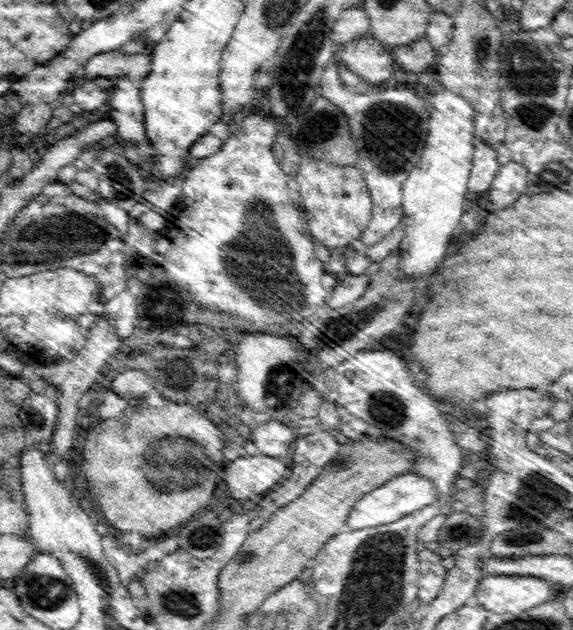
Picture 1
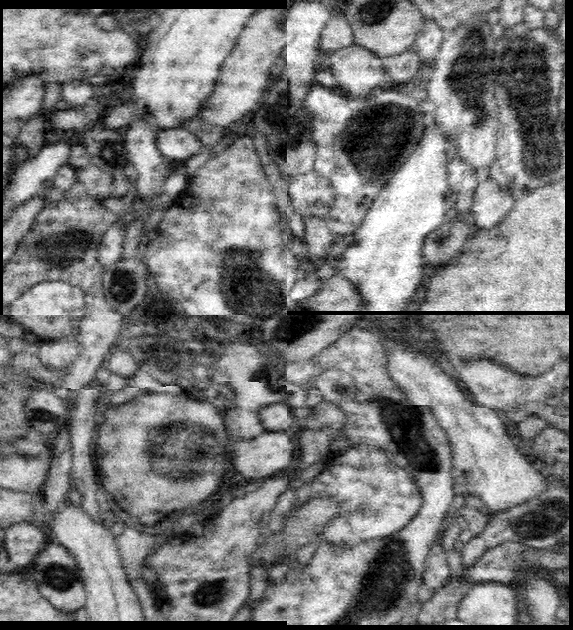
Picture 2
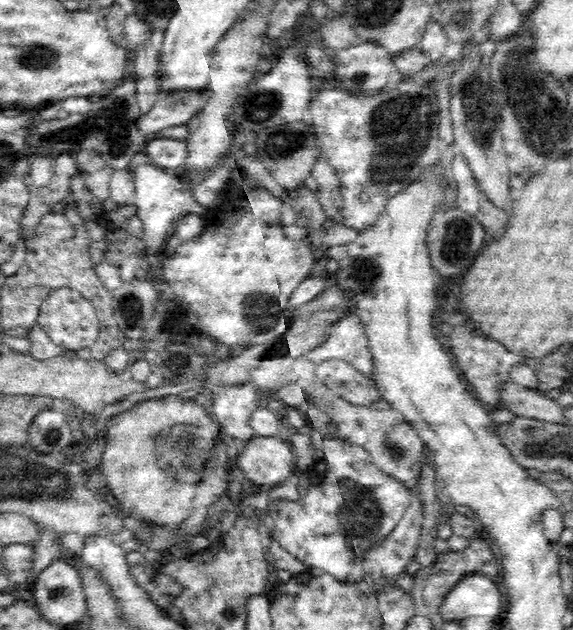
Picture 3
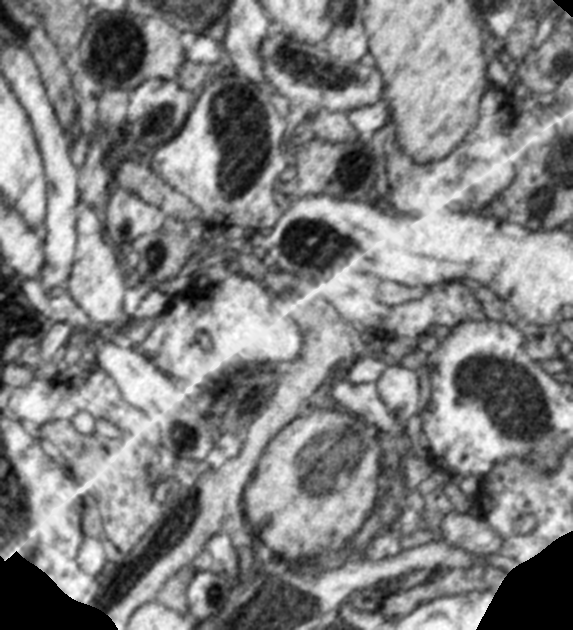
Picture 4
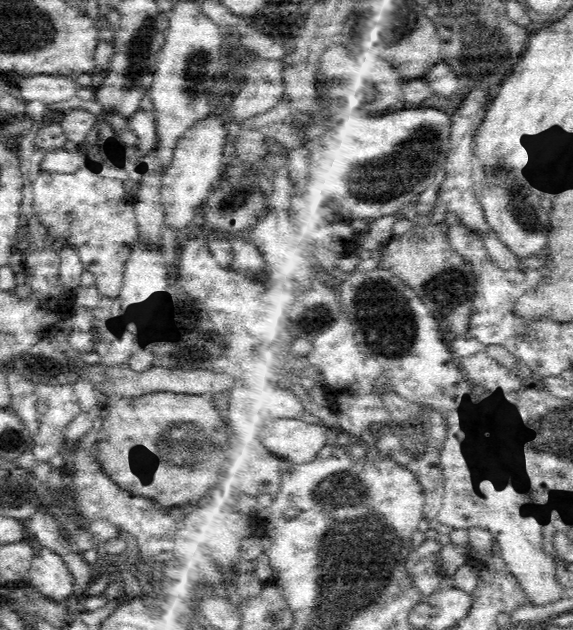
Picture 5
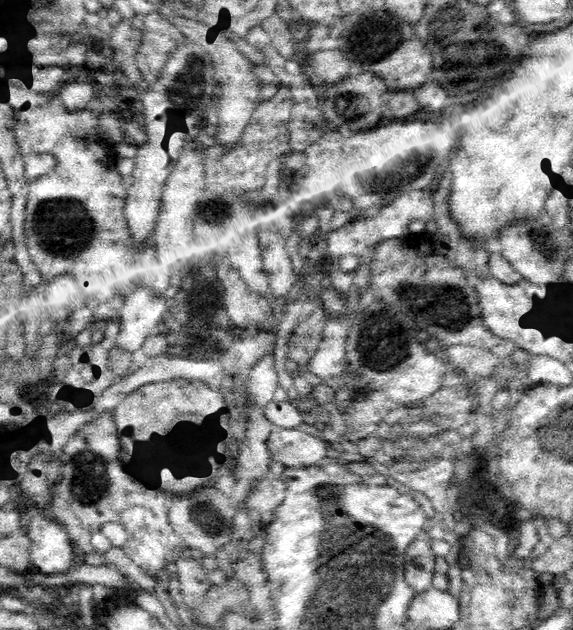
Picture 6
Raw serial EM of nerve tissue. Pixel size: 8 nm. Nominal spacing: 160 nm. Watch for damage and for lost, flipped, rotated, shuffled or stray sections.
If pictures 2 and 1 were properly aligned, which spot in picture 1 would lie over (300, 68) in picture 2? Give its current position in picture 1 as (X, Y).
(306, 71)

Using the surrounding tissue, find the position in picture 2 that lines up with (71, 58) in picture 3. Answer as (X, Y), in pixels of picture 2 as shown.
(56, 43)

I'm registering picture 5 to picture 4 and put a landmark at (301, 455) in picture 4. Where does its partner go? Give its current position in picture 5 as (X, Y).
(169, 425)

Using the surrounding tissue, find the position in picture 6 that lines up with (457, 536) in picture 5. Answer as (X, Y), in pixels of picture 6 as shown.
(458, 540)

